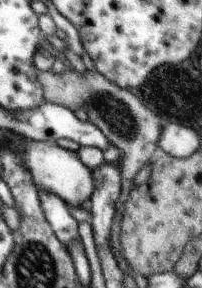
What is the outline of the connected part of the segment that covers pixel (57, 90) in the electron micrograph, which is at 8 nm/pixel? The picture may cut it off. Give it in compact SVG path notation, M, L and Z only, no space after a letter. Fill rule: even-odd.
M64 68L60 75L54 73L40 72L38 73L39 82L43 85L44 99L47 103L60 105L74 111L84 111L87 121L96 125L105 135L105 138L114 147L120 149L121 154L117 161L120 174L120 194L115 203L114 216L110 225L110 245L116 249L119 256L122 257L120 251L120 224L121 214L123 214L124 203L128 197L129 190L132 188L132 179L134 175L147 163L152 163L160 150L158 148L158 137L160 137L160 128L163 123L160 119L148 111L135 94L129 89L122 89L120 86L114 85L111 81L106 81L98 71L85 71L84 75L70 71Z

